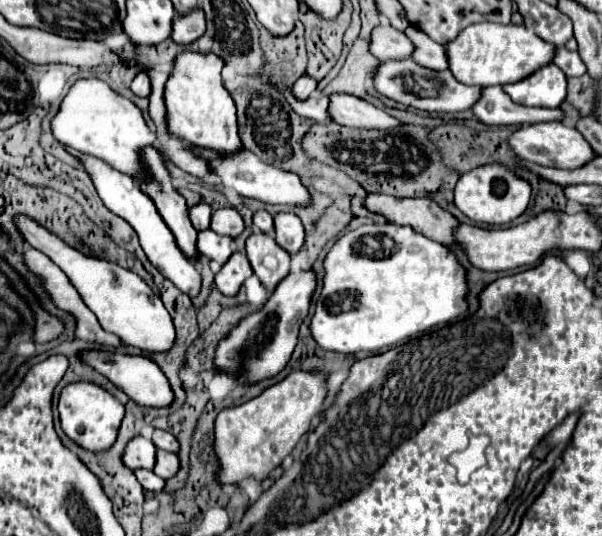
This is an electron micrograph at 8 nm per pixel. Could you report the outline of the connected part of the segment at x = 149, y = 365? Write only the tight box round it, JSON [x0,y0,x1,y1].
[81,351,173,407]

